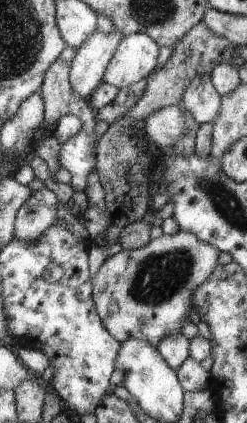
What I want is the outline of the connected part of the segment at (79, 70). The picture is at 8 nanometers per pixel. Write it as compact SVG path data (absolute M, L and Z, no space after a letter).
M118 28L110 33L96 29L77 47L69 69L69 82L74 94L85 100L89 99L98 84L103 82L108 62L124 36Z

